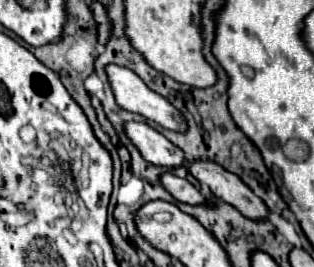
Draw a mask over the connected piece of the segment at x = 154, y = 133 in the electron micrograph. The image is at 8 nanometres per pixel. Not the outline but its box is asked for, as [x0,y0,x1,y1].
[126,122,184,168]

